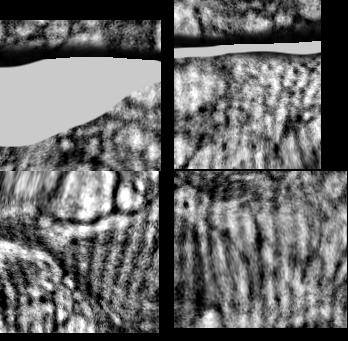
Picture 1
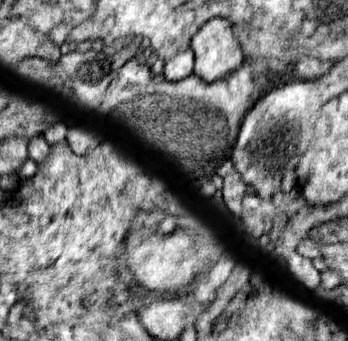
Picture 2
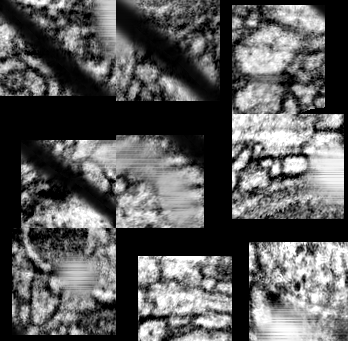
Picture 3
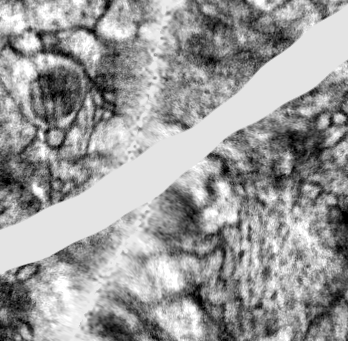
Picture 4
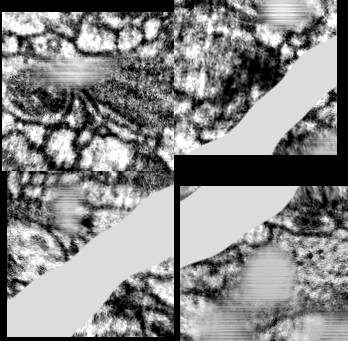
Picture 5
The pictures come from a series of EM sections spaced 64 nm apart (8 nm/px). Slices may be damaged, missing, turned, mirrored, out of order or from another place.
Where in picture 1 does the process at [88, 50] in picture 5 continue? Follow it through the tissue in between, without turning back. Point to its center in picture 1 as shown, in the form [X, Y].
[85, 195]

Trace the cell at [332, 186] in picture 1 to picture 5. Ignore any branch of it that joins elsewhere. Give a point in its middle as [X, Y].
[267, 35]

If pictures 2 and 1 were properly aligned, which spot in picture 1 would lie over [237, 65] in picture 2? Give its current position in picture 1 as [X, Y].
[51, 217]

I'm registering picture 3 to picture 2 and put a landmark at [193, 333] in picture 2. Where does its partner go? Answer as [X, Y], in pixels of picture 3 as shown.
[294, 107]

